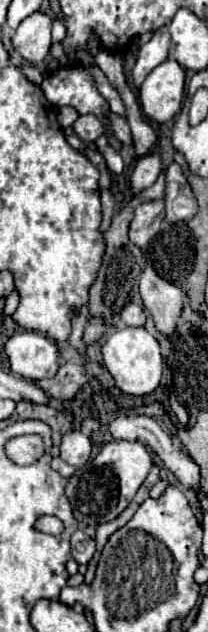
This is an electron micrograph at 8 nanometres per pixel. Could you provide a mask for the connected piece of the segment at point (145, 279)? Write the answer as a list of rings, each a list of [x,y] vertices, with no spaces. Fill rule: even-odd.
[[[151,264],[145,266],[139,280],[139,294],[145,308],[153,314],[157,330],[163,334],[173,334],[177,318],[183,308],[183,290],[175,284],[163,280]]]

